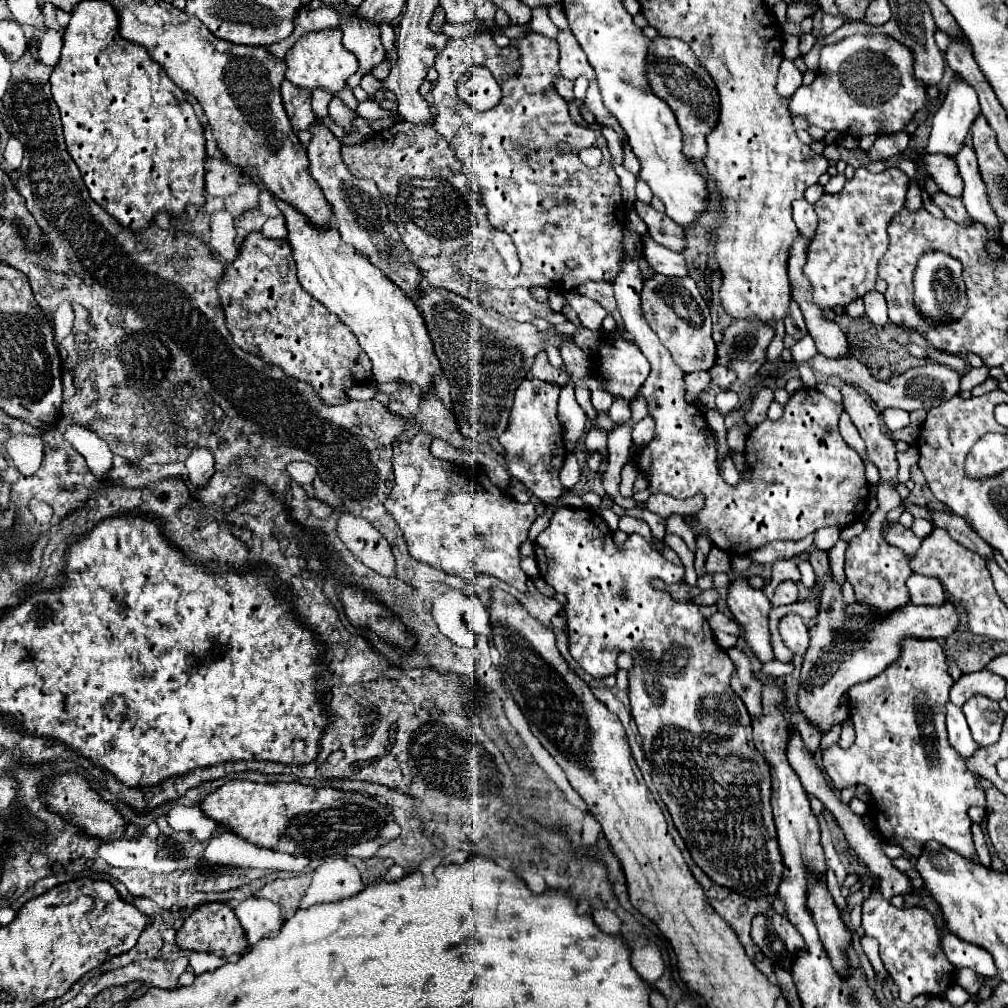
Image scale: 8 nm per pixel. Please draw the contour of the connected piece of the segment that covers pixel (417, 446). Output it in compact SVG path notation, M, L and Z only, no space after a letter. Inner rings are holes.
M419 431L409 441L393 443L395 487L385 501L385 509L401 527L409 553L417 561L463 577L469 583L475 583L477 573L491 573L527 593L527 575L519 569L519 547L537 517L535 505L517 503L496 486L492 492L486 491L469 479L465 467L433 457L429 451L431 441L431 435Z

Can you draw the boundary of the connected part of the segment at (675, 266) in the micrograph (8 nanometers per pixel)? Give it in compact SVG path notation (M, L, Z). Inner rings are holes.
M649 235L643 237L643 255L655 273L669 275L669 277L687 275L687 265L683 255L655 243L655 239L651 239Z

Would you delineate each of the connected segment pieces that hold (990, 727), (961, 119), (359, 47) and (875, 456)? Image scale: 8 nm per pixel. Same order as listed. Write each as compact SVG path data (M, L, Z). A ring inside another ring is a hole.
M975 695L963 705L963 713L979 747L989 747L999 741L1005 713L1001 711L997 701L987 699L983 695Z
M953 75L953 81L949 83L949 89L945 93L945 99L933 115L931 135L929 135L929 143L925 147L925 153L945 153L945 155L953 157L959 151L961 143L965 141L965 137L967 137L967 133L969 133L969 129L979 113L981 111L979 111L979 99L977 99L975 89L959 75Z
M345 3L335 5L333 9L341 13L339 29L343 31L343 47L359 59L359 71L347 79L347 85L353 89L360 85L364 75L371 73L387 57L379 39L379 27L375 23L357 19Z
M843 383L841 385L841 395L843 395L843 407L849 413L853 425L857 427L859 435L863 437L869 453L869 461L879 467L881 481L891 481L897 483L897 447L895 441L891 441L879 421L879 413L871 405L869 397L863 395L855 385Z

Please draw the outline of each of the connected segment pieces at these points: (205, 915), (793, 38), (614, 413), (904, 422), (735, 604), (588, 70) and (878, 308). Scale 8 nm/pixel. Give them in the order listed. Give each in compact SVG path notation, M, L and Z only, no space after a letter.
M203 903L199 905L177 929L175 937L179 949L189 949L189 951L205 951L205 953L215 953L219 957L231 957L231 955L241 955L249 941L235 917L235 913L225 905L225 903Z
M785 35L785 39L783 39L783 55L785 55L785 59L791 59L791 61L801 57L799 35Z
M615 399L611 409L609 409L609 417L615 421L615 423L627 423L629 417L631 417L631 411L629 411L629 401L625 399Z
M885 409L885 425L891 431L903 429L909 425L909 413L901 411L901 409Z
M739 579L731 583L731 589L727 593L727 605L755 657L761 663L773 663L775 653L769 633L769 611L773 607L771 601L763 595L763 591L751 589L747 581Z
M559 31L557 35L559 43L559 69L561 75L569 81L575 81L579 75L585 75L589 81L595 81L595 71L587 63L587 57L583 55L577 39L571 35L571 31Z
M869 291L865 297L865 313L867 317L875 323L875 325L885 325L889 319L887 319L887 303L885 303L885 297L877 291Z

